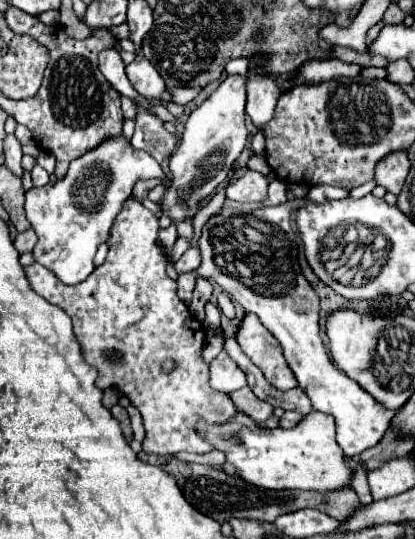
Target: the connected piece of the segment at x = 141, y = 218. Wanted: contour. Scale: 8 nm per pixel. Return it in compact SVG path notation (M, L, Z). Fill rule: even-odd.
M129 197L123 203L121 213L115 217L109 239L107 239L107 257L101 267L97 267L83 283L79 285L63 285L51 271L43 265L33 263L25 267L29 285L35 293L39 293L51 305L61 307L73 319L75 337L81 343L85 361L99 371L97 387L107 389L113 387L121 391L143 415L143 423L147 429L147 437L143 441L143 451L157 455L171 455L179 451L193 453L209 453L215 447L197 433L197 423L207 421L211 425L223 425L237 415L235 405L231 403L227 393L215 391L209 385L209 365L201 359L201 349L205 343L205 329L195 319L195 315L187 309L187 305L177 297L177 283L167 275L167 257L163 247L157 243L159 223L157 217L145 209L139 201ZM165 359L173 359L177 369L173 373L163 373L161 363Z

